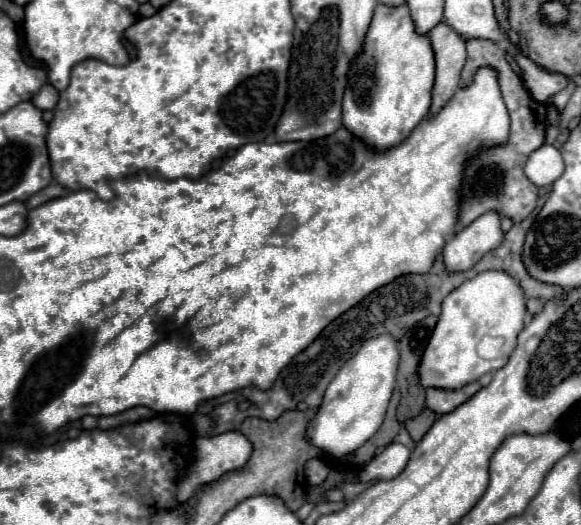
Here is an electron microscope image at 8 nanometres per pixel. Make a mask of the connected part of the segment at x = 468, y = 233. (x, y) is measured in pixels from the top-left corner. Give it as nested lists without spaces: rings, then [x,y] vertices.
[[[483,214],[471,226],[459,230],[443,248],[443,262],[449,274],[471,270],[483,254],[499,246],[503,232],[499,228],[499,214]]]

